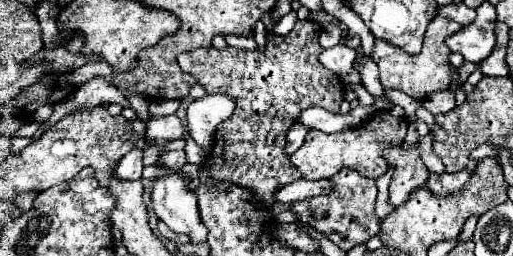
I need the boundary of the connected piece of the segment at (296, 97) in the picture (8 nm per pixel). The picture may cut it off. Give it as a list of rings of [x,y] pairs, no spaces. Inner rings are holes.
[[[297,20],[293,30],[287,36],[275,36],[272,40],[271,34],[267,34],[263,54],[259,48],[239,50],[239,48],[227,46],[223,50],[217,50],[217,48],[209,46],[209,48],[189,50],[189,52],[183,52],[177,56],[181,72],[191,74],[197,80],[197,84],[201,84],[205,88],[207,94],[215,94],[215,92],[229,94],[237,102],[237,110],[233,112],[233,116],[229,116],[225,122],[221,122],[217,126],[209,172],[217,180],[229,180],[229,182],[255,190],[257,200],[261,204],[265,204],[267,208],[275,202],[273,196],[279,188],[301,178],[301,174],[297,174],[297,168],[289,162],[289,156],[283,152],[285,134],[293,126],[293,118],[297,118],[297,114],[301,114],[309,106],[321,106],[329,112],[339,112],[339,104],[343,100],[341,78],[337,74],[333,74],[331,70],[327,70],[325,66],[321,66],[321,62],[319,62],[319,54],[323,50],[319,46],[319,34],[321,34],[319,24],[315,24],[311,20]]]

